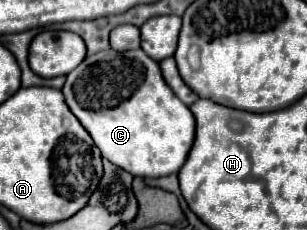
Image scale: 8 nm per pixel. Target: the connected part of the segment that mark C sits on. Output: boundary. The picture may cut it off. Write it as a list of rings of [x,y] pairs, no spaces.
[[[113,49],[89,55],[67,75],[65,103],[101,149],[103,159],[135,177],[167,177],[179,173],[193,139],[195,117],[187,105],[169,91],[159,63],[143,49],[117,53]]]

